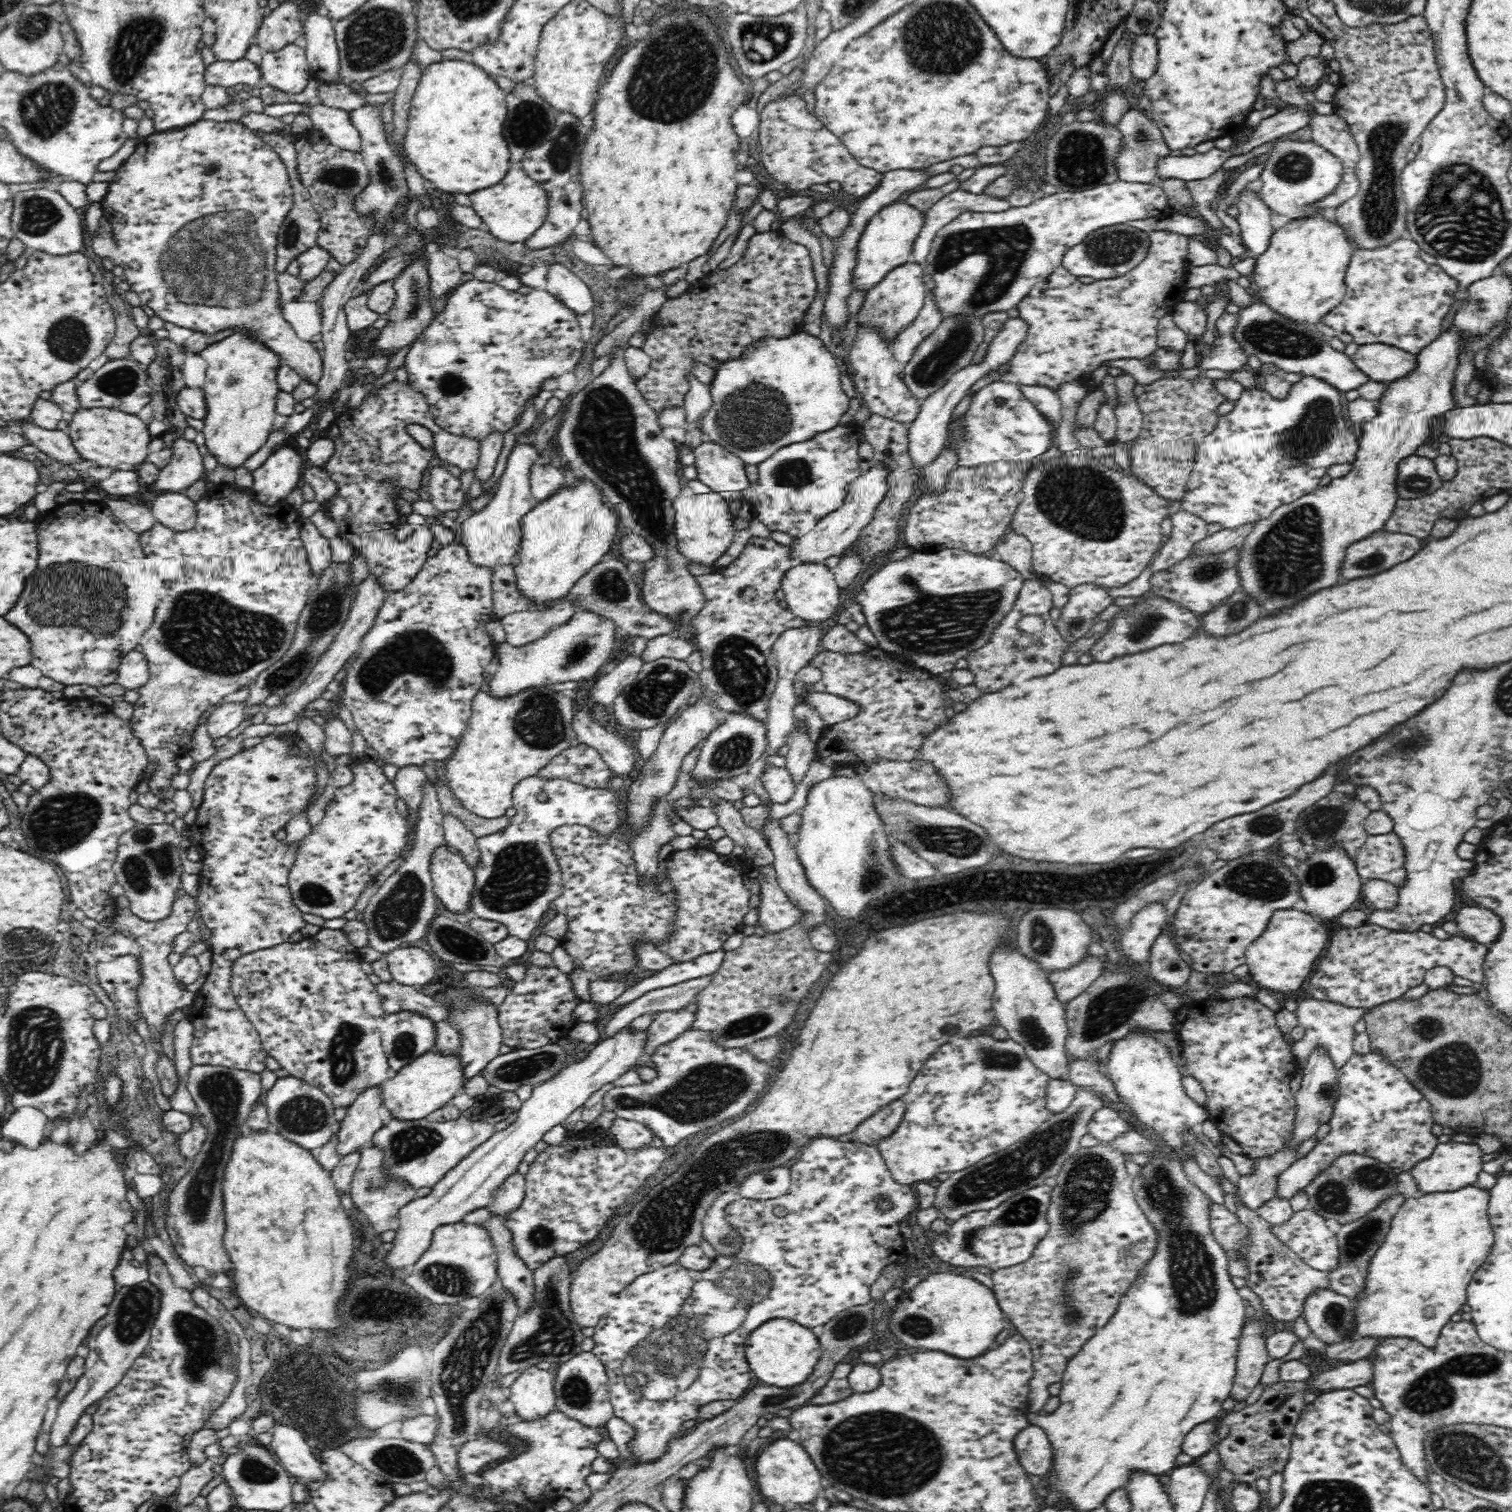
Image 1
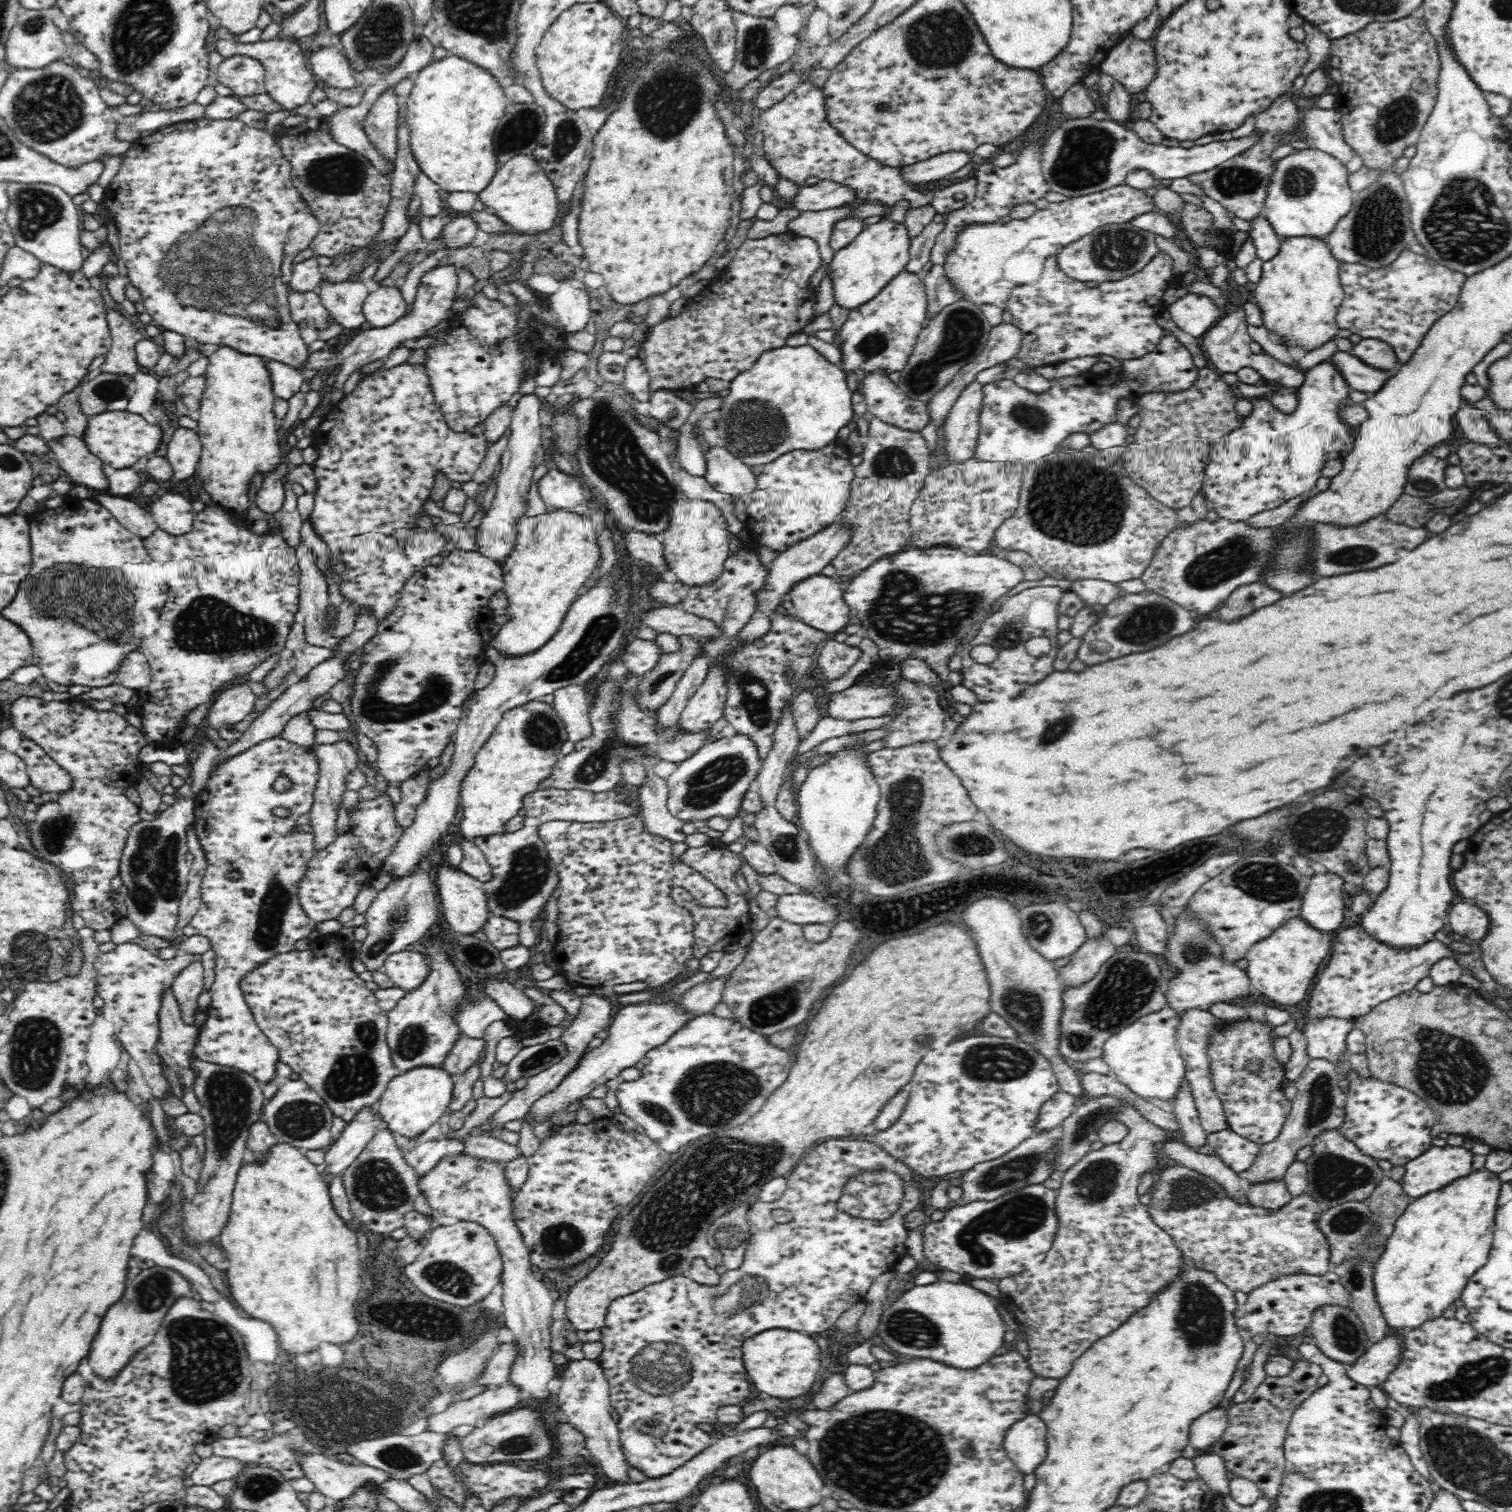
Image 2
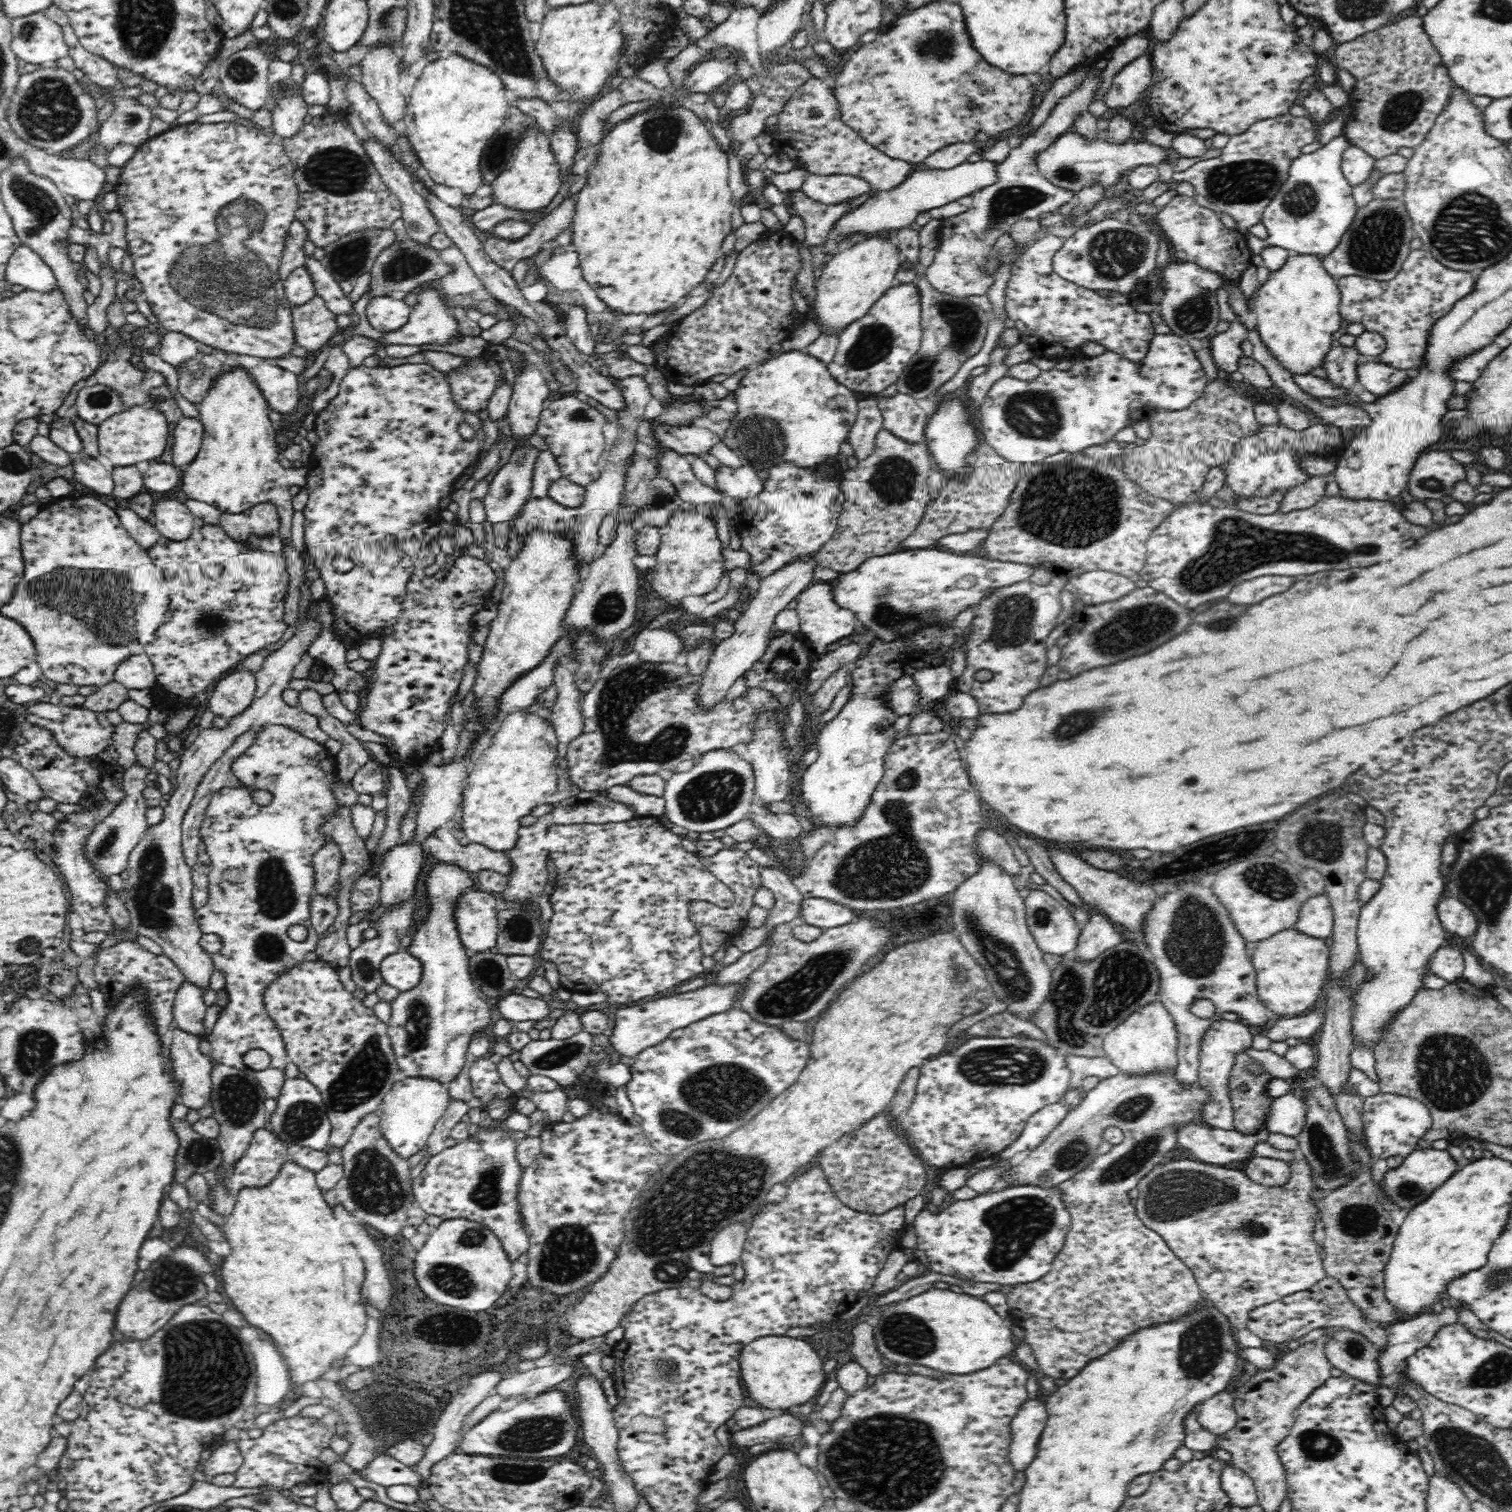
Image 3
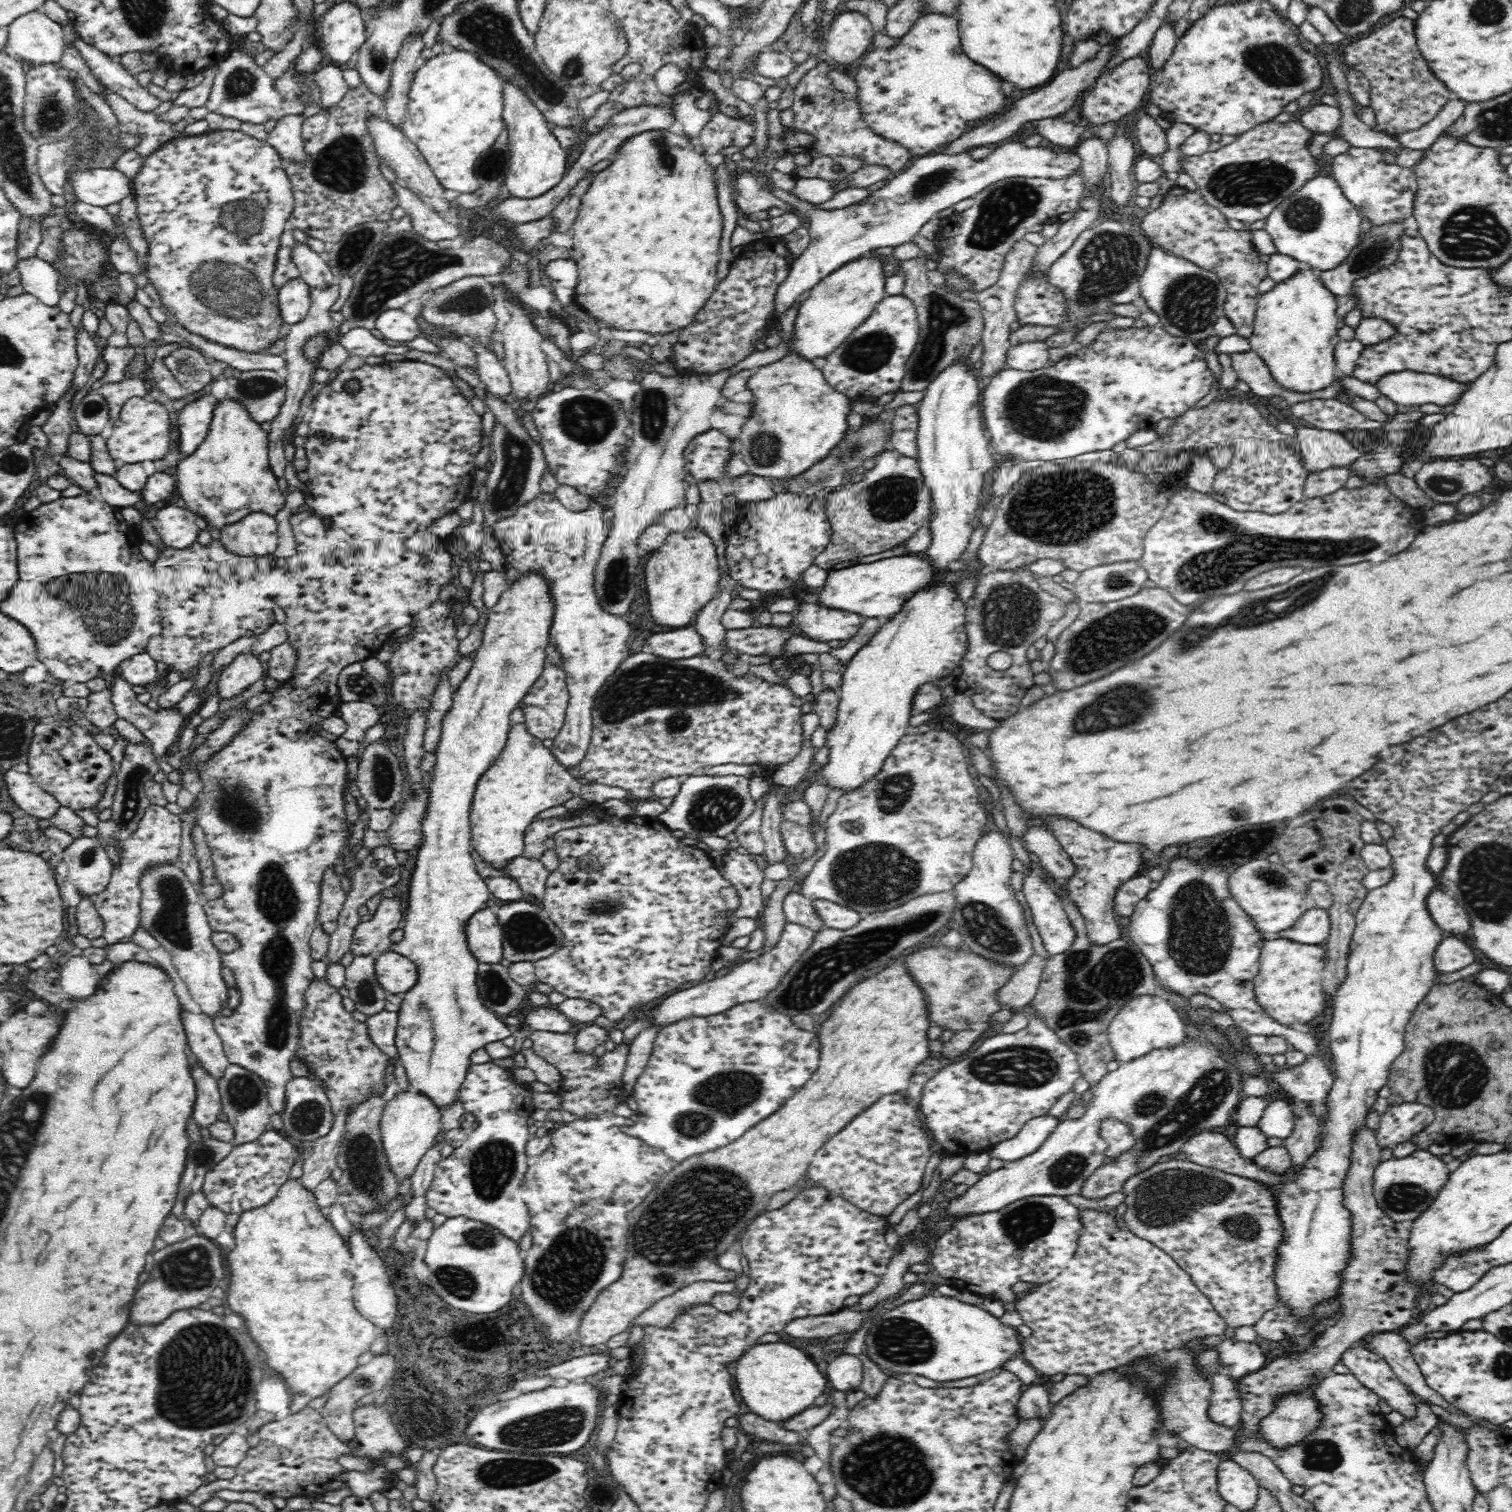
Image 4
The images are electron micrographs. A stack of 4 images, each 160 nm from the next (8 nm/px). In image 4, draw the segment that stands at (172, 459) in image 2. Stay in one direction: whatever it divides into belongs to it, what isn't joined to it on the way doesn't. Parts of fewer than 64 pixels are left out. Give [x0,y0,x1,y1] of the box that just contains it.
[178,395,218,456]

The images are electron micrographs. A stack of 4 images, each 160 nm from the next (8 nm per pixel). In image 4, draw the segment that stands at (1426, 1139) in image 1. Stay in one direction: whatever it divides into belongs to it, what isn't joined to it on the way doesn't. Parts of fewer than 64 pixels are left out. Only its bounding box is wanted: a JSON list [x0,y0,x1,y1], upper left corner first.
[1375,1102,1434,1150]

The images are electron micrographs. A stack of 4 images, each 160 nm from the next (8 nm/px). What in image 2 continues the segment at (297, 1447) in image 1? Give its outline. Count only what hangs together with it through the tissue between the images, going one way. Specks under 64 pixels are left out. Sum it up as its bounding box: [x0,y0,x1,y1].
[293,1449,388,1501]

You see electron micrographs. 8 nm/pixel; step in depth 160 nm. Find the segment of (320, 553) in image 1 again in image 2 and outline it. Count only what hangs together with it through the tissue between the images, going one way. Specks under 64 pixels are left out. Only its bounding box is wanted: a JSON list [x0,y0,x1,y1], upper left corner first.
[295,541,338,649]

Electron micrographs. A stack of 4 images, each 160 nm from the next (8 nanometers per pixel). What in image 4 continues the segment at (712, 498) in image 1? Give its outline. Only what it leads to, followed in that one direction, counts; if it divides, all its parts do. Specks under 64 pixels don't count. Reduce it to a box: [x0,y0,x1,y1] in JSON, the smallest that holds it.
[644,526,720,627]

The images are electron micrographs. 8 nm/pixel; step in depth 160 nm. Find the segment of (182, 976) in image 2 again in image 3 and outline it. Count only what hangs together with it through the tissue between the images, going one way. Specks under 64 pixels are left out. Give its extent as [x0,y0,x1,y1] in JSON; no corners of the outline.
[172,978,206,1034]

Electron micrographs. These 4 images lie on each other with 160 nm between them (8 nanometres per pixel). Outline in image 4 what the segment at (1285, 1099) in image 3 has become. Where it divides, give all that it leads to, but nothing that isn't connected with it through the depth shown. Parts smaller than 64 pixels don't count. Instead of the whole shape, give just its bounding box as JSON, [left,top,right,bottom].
[1257,1098,1296,1139]

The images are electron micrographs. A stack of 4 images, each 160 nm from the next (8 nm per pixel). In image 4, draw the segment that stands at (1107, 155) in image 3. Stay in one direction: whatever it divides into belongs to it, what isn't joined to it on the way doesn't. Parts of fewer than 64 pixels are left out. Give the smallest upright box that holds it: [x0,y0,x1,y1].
[775,141,1081,318]

